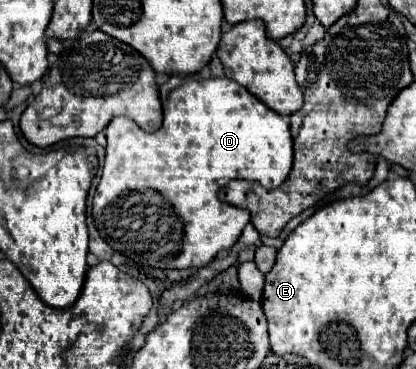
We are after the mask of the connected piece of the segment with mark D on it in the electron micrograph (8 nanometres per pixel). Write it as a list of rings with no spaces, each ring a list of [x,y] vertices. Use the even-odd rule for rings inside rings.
[[[173,75],[161,85],[161,101],[165,119],[163,127],[155,133],[145,133],[127,117],[115,117],[107,125],[107,155],[93,197],[93,221],[99,235],[115,251],[139,265],[159,269],[205,267],[221,249],[233,247],[243,227],[249,223],[249,213],[219,201],[217,191],[231,179],[257,181],[265,189],[277,189],[287,179],[293,163],[289,117],[273,113],[245,87],[227,77],[191,79]],[[143,189],[155,189],[171,207],[149,207],[151,201],[143,201]],[[143,209],[149,211],[147,217],[143,217]]]

